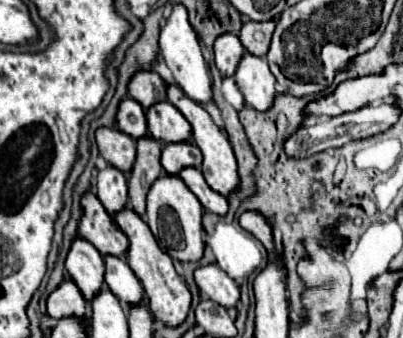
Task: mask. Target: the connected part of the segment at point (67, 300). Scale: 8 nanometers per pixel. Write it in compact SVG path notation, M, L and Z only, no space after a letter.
M65 278L49 296L47 296L47 314L55 320L61 318L85 318L87 302L81 298L77 284L71 278Z

